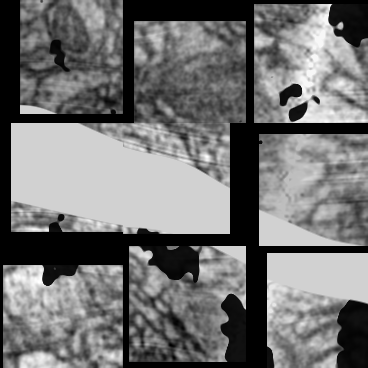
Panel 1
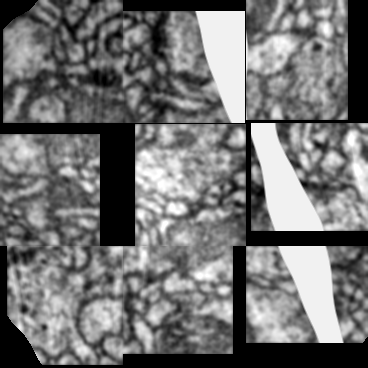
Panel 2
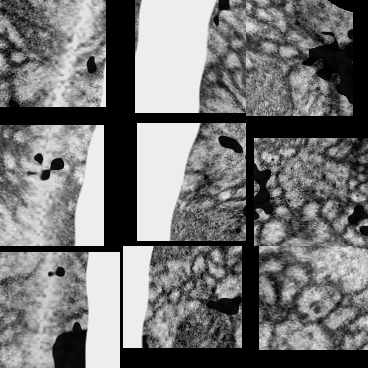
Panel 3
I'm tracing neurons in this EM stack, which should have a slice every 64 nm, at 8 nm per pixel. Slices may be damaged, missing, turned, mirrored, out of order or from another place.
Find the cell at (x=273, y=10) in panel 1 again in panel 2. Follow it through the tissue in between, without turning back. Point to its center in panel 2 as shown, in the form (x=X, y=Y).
(x=224, y=346)

